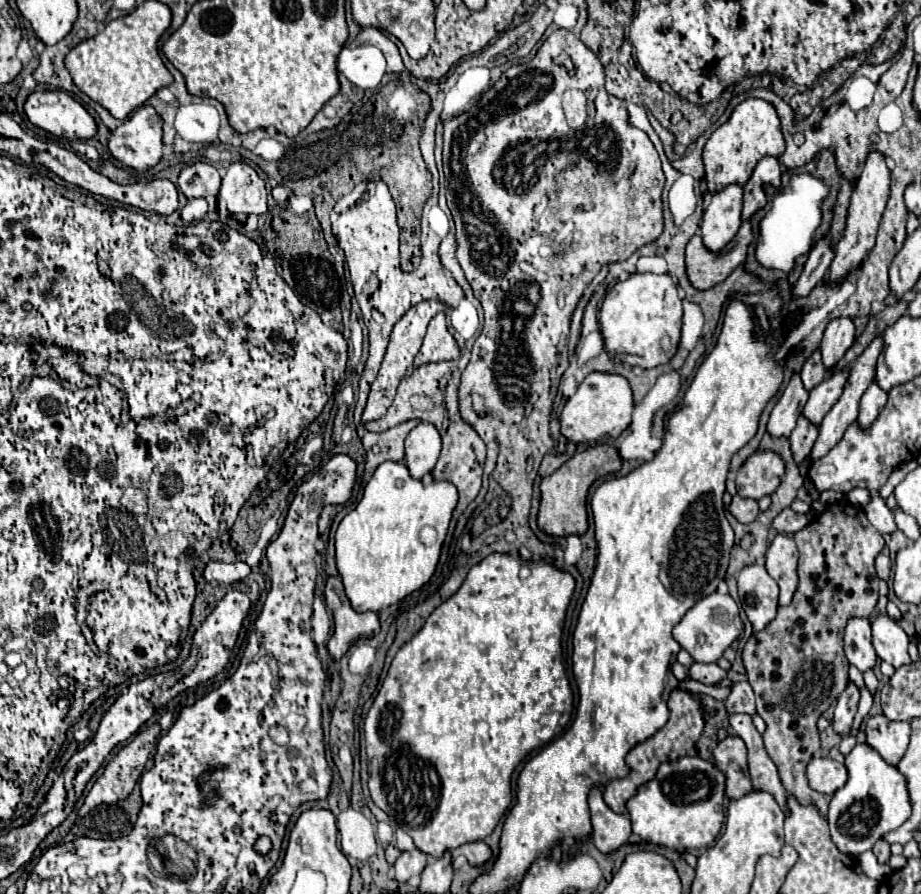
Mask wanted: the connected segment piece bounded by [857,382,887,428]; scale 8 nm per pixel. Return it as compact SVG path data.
M873 382L873 384L865 390L865 394L863 394L863 398L861 398L859 418L857 418L859 426L863 426L863 428L869 426L869 424L879 416L879 412L881 412L883 406L885 406L885 402L887 402L887 392L881 390L881 388L877 386L877 382Z

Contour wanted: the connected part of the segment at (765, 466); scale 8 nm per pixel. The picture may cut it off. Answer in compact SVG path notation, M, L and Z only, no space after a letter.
M755 452L737 472L737 492L743 498L759 500L773 494L783 476L783 460L773 452Z

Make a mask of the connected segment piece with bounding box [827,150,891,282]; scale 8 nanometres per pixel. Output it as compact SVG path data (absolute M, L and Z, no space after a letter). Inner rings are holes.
M871 150L867 154L863 172L855 184L855 190L851 194L851 204L849 204L849 218L847 218L847 228L845 228L845 236L839 240L837 248L835 248L835 258L831 262L831 268L827 272L827 280L829 282L839 282L845 280L845 276L861 266L861 262L865 262L869 250L875 244L875 236L877 236L877 226L879 220L883 216L885 204L889 200L889 182L891 182L891 170L887 168L885 156L877 150Z

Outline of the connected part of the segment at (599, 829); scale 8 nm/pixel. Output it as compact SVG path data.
M595 786L589 792L589 808L591 808L591 826L593 844L603 852L609 854L619 846L627 844L631 836L631 822L625 814L613 812L601 796L601 788Z

